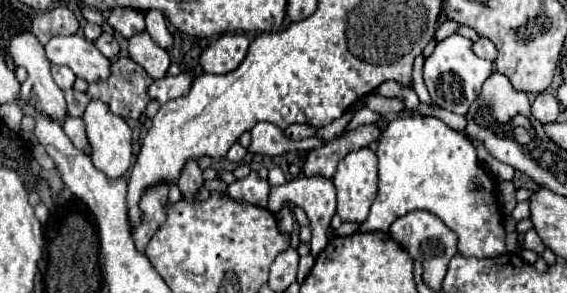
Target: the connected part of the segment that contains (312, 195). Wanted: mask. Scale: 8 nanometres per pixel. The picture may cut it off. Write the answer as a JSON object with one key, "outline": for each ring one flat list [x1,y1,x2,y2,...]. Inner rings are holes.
{"outline":[[314,175,314,177,298,177,294,181,288,181,284,185,272,187,270,195,268,195,268,209,272,213,278,213,284,203,294,203,298,207,302,207,310,219,310,229,312,229,312,241,310,241,310,253,316,257,328,243,326,231,330,227,330,219,336,213,336,187,330,179]]}

